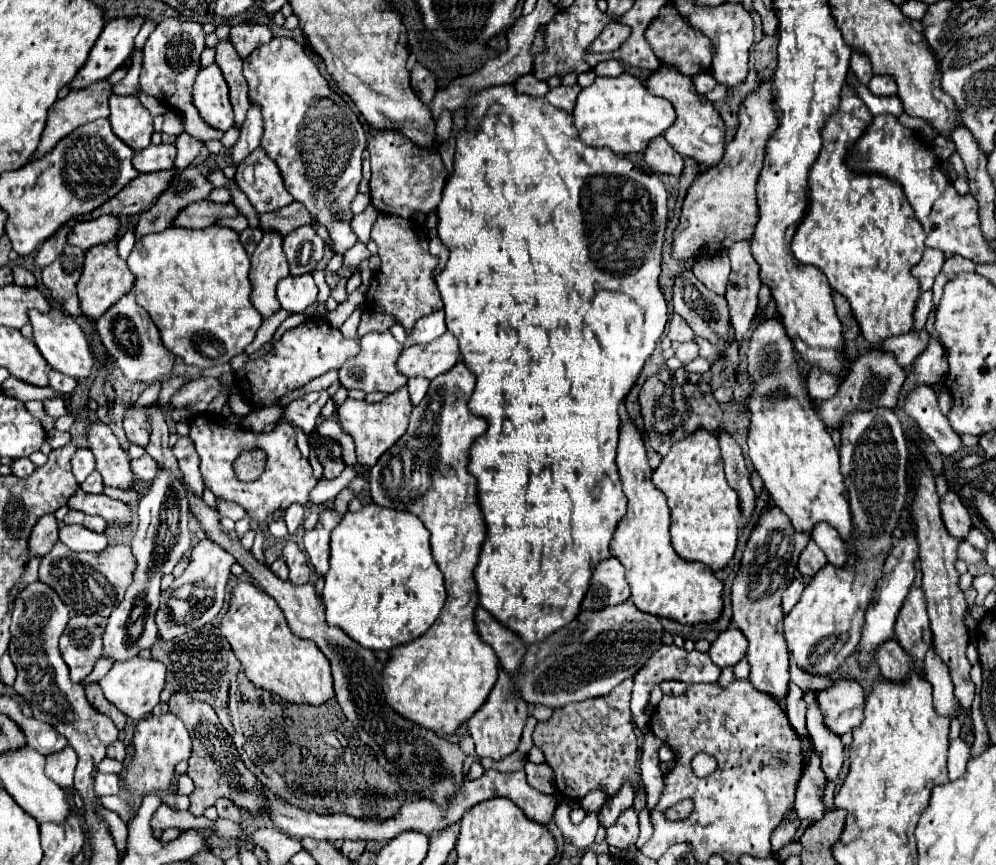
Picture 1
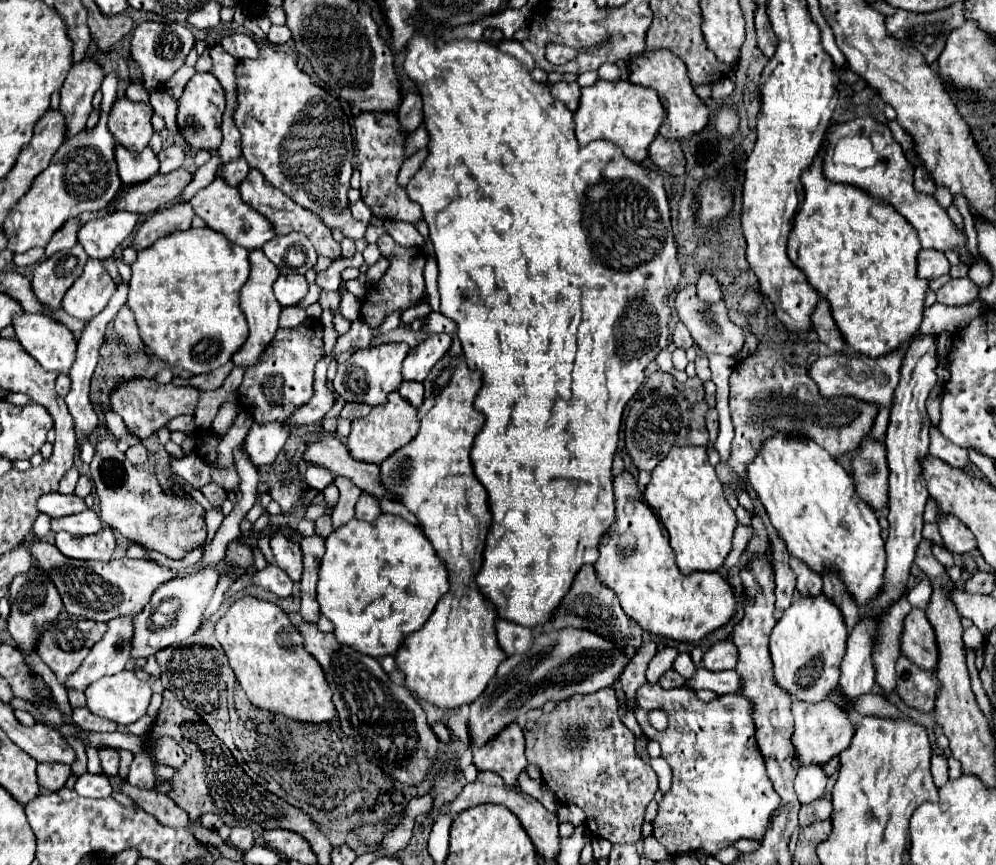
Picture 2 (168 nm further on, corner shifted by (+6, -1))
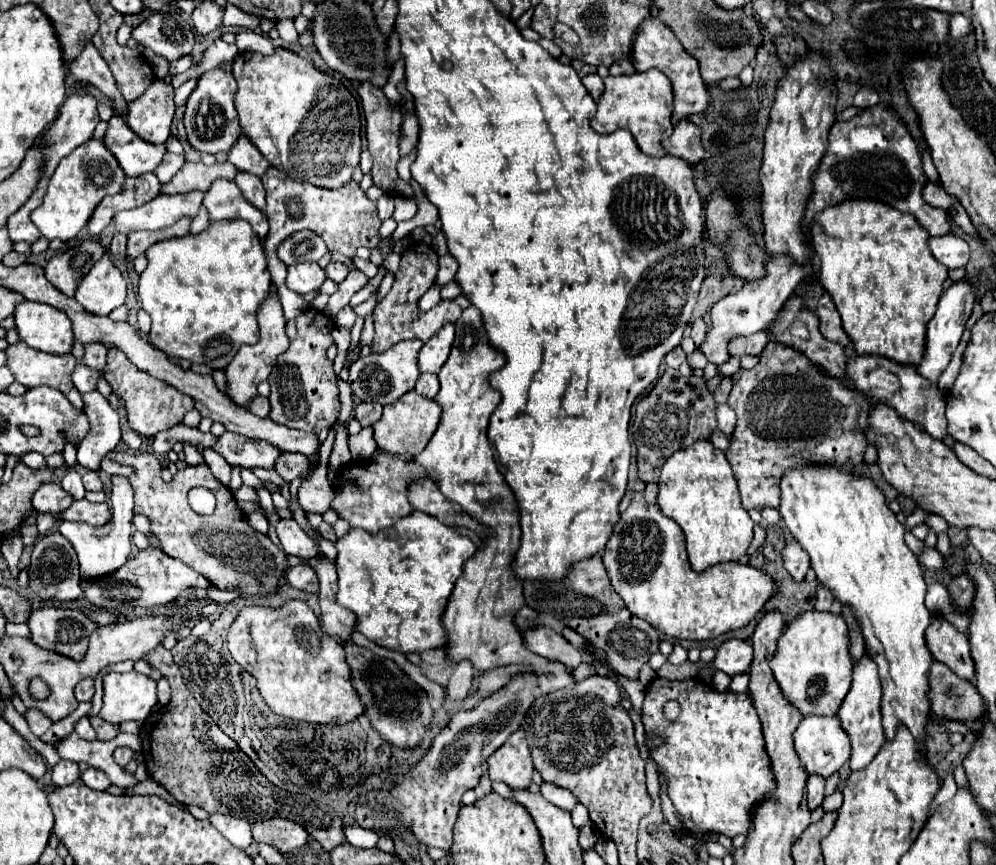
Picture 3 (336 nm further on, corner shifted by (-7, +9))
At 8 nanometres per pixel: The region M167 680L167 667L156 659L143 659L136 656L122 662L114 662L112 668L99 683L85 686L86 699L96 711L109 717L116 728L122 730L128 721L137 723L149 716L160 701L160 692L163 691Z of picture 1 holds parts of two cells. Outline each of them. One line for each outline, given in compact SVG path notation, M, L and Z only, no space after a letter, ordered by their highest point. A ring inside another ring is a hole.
M136 656L127 661L114 662L110 671L100 679L98 685L109 703L124 713L128 721L137 723L149 716L156 705L161 702L160 692L166 688L165 680L167 680L167 667L161 661Z
M91 683L85 686L85 695L90 705L95 706L96 711L104 714L105 717L109 717L117 729L122 730L125 728L128 723L127 717L125 717L124 713L121 713L117 707L106 700L98 683Z

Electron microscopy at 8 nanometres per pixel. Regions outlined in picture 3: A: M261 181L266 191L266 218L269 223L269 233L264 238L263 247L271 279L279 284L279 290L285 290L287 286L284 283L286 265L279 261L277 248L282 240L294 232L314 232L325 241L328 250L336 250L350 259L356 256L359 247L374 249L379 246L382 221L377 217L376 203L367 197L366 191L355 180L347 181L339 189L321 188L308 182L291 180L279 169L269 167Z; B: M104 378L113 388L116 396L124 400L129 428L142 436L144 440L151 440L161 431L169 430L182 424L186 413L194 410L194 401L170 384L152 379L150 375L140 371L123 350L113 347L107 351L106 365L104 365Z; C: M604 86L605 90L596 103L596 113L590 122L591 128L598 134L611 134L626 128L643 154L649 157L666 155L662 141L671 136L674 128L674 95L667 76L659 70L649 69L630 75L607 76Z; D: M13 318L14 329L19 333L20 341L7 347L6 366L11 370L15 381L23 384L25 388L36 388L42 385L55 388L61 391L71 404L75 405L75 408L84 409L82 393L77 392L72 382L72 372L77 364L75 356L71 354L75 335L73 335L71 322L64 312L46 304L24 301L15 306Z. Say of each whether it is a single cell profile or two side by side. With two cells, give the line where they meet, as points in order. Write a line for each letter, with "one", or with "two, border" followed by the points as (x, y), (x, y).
A: one
B: one
C: one
D: two, border (20, 341), (22, 340), (36, 350), (52, 354), (70, 353)

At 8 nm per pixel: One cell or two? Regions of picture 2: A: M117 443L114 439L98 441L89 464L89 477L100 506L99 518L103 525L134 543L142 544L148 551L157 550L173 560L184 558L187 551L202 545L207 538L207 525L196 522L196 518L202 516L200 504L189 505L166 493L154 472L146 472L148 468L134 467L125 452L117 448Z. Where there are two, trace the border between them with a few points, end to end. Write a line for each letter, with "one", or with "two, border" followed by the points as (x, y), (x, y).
A: one

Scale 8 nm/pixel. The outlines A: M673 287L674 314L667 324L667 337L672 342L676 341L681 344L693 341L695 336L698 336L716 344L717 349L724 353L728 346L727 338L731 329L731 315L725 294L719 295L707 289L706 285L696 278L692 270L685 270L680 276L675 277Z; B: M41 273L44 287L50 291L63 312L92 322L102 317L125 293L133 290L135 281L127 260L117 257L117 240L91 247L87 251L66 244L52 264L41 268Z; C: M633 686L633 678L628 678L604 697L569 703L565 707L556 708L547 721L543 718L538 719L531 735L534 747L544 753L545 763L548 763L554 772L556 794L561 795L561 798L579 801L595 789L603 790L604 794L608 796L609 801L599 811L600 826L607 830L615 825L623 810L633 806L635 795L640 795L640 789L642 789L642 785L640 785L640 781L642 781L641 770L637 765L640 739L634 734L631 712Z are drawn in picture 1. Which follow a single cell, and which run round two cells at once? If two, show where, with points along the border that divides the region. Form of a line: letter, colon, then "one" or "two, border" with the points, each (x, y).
A: two, border (674, 312), (685, 320), (695, 335)
B: two, border (85, 251), (79, 279), (76, 282), (79, 309), (85, 317)
C: two, border (635, 794), (632, 788), (626, 784), (616, 794), (608, 797)

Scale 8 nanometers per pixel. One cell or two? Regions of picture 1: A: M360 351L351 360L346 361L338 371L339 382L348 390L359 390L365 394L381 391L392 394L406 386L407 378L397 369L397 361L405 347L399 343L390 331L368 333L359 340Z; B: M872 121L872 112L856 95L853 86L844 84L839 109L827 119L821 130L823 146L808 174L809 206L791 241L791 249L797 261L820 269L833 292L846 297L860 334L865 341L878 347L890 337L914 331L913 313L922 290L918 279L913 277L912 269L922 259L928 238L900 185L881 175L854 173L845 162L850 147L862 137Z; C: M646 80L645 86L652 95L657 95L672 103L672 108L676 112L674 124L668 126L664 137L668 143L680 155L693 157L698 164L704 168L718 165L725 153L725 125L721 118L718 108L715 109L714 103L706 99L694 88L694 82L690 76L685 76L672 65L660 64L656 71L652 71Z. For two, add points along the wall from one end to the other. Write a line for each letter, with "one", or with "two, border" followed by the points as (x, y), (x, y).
A: one
B: one
C: one

